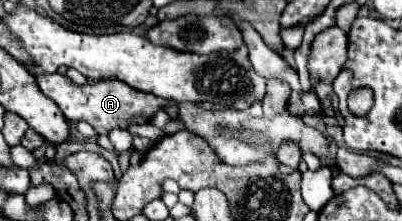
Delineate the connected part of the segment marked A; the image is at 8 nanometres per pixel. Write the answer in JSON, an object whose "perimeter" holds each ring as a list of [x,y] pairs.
{"perimeter":[[[39,74],[37,84],[45,96],[55,100],[69,122],[89,122],[97,134],[105,134],[113,128],[127,128],[129,124],[143,124],[165,104],[155,94],[143,94],[125,82],[119,80],[103,80],[103,82],[89,82],[83,86],[73,84],[65,74]]]}

